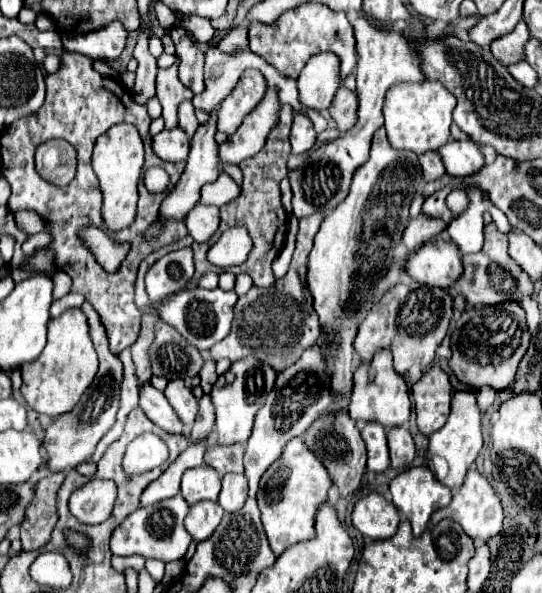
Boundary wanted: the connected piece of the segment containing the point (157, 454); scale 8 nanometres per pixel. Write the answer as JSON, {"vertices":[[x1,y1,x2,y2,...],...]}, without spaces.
{"vertices":[[146,432,128,444,122,466,128,474,138,474,138,472,146,472,150,468,156,468,166,460,168,460,166,442,160,436]]}

